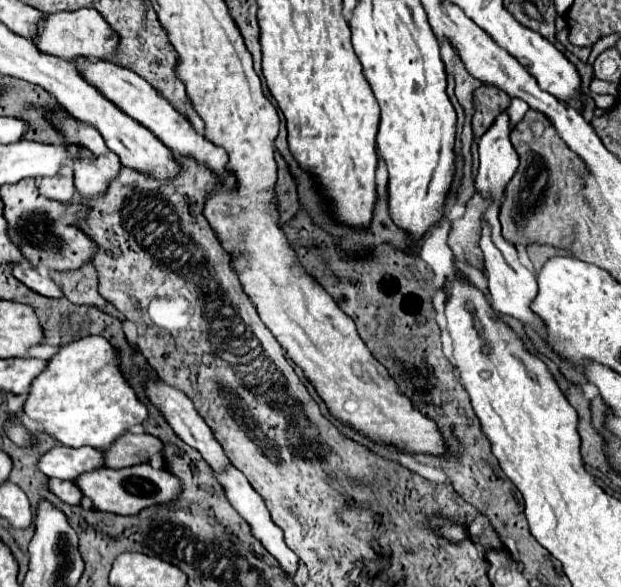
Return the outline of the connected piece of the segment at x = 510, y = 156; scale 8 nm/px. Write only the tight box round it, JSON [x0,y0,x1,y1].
[475,112,519,200]

